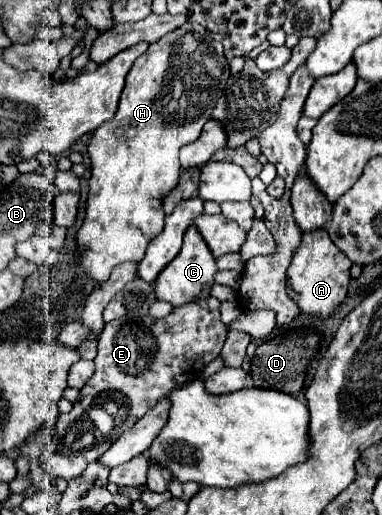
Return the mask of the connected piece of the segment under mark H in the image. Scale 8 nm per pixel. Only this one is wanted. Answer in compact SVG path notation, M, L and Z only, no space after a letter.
M191 21L183 23L181 27L177 27L177 29L171 31L169 35L165 35L161 41L149 45L147 53L143 53L143 55L133 63L133 67L131 67L131 71L129 71L129 75L127 75L127 83L125 83L125 89L123 89L123 93L121 93L119 109L117 109L115 117L109 119L109 121L105 121L99 129L95 129L93 135L91 135L91 141L89 141L89 145L87 145L87 151L89 151L89 157L91 157L91 179L89 179L87 215L85 215L83 227L81 227L79 233L77 233L77 243L79 243L79 249L81 249L81 263L83 263L83 269L85 269L85 273L87 273L91 279L103 283L103 281L109 279L109 275L111 275L111 271L113 271L115 265L125 263L125 261L141 261L143 255L145 255L145 251L147 251L147 247L149 247L149 241L161 233L161 229L163 229L163 219L165 219L165 213L163 213L163 197L171 193L171 189L177 185L179 175L181 175L179 149L181 149L183 145L187 145L187 143L193 143L193 141L201 135L201 129L203 129L203 125L211 119L213 107L215 107L215 103L217 103L217 97L221 97L221 89L225 87L227 79L229 79L229 63L227 63L227 59L225 59L225 55L223 55L223 45L221 45L219 41L211 39L209 33L207 33L201 25L191 23Z

